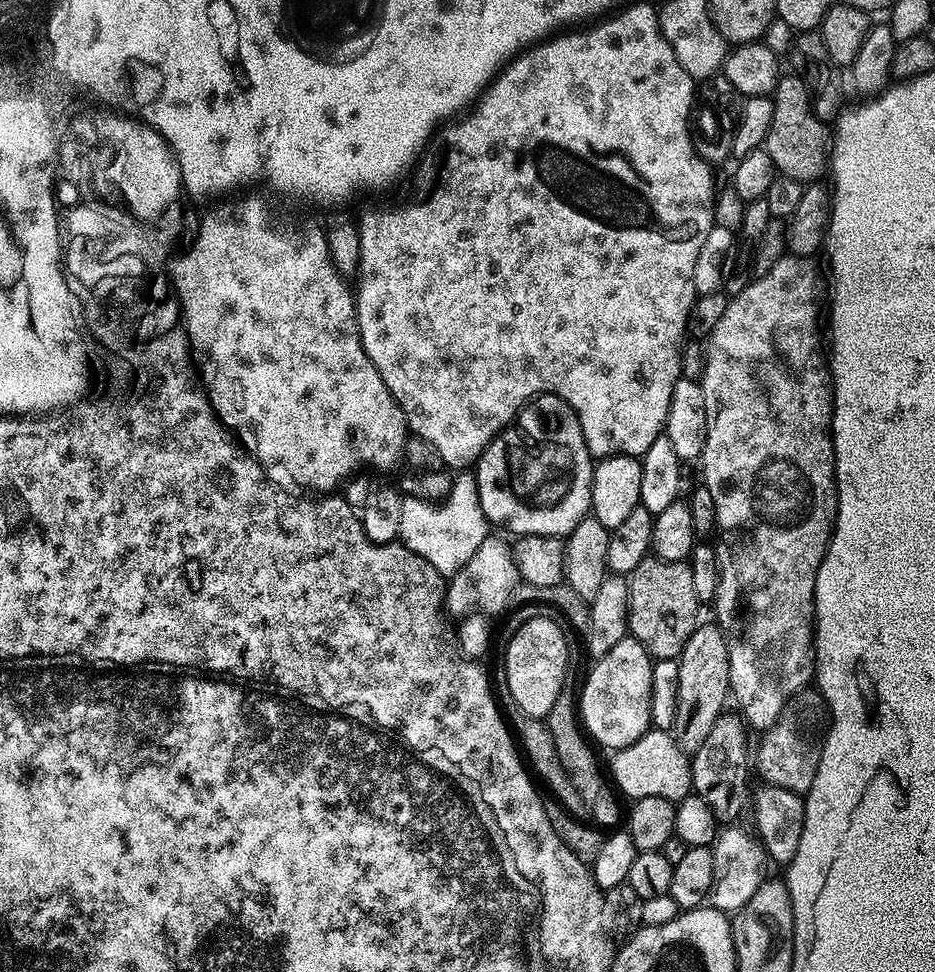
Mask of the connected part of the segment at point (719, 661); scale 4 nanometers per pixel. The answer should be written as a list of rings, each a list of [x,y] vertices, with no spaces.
[[[699,623],[678,657],[678,709],[672,734],[680,747],[688,754],[702,746],[713,723],[725,709],[730,692],[729,650],[718,624]]]

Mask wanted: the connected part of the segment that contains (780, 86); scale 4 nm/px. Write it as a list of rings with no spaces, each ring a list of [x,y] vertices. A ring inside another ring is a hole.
[[[781,75],[772,95],[774,119],[764,139],[764,148],[771,156],[779,175],[809,184],[819,181],[828,170],[828,145],[834,136],[831,129],[818,118],[810,100],[810,90],[800,75]]]

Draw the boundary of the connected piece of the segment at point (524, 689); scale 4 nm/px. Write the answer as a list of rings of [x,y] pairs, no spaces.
[[[548,617],[530,618],[530,622],[522,622],[522,626],[510,638],[510,642],[503,645],[502,663],[506,670],[506,686],[510,686],[510,695],[514,702],[526,710],[534,718],[544,720],[540,712],[547,718],[550,714],[548,704],[554,706],[552,696],[558,698],[562,690],[563,679],[566,675],[567,646],[566,638],[563,637],[562,624],[560,620],[553,620],[551,624]]]

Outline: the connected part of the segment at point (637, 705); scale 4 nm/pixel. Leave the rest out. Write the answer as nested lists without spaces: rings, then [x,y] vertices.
[[[630,634],[593,663],[595,665],[580,688],[578,711],[587,735],[597,745],[602,740],[636,742],[649,730],[653,663],[645,647]]]

